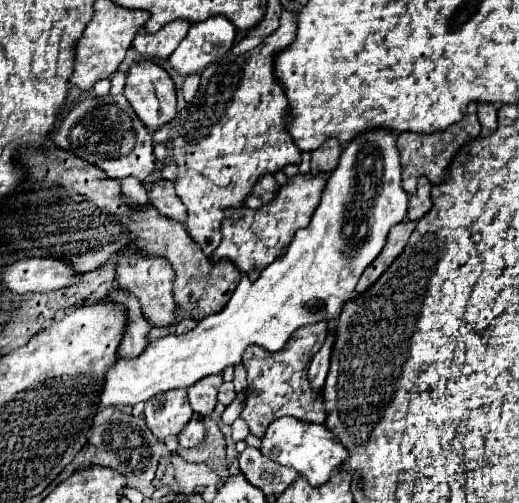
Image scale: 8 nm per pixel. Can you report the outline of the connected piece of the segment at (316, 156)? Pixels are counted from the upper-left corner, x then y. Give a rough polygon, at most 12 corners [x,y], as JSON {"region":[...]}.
{"region":[[328,138],[312,150],[310,172],[332,172],[342,144]]}

